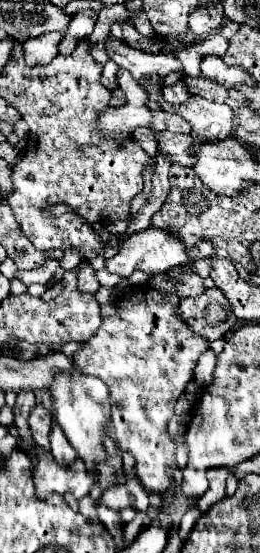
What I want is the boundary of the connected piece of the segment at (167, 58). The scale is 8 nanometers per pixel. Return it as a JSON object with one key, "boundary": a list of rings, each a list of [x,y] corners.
{"boundary":[[[107,37],[107,55],[123,69],[127,69],[133,79],[143,87],[143,79],[151,75],[159,75],[159,79],[165,79],[165,75],[173,71],[183,71],[183,65],[177,61],[175,53],[143,53],[139,49],[133,49],[125,45],[123,41],[115,37]]]}

